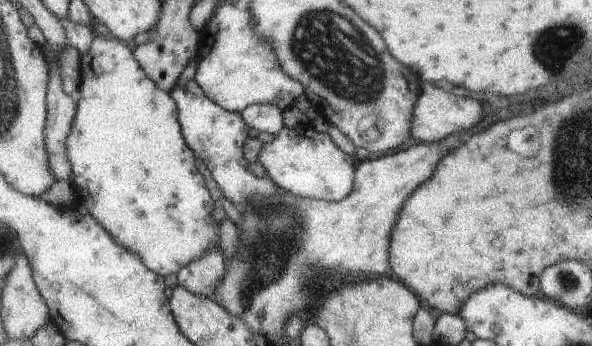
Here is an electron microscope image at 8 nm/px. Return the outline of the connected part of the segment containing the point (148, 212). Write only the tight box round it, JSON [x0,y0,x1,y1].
[66,33,219,276]

